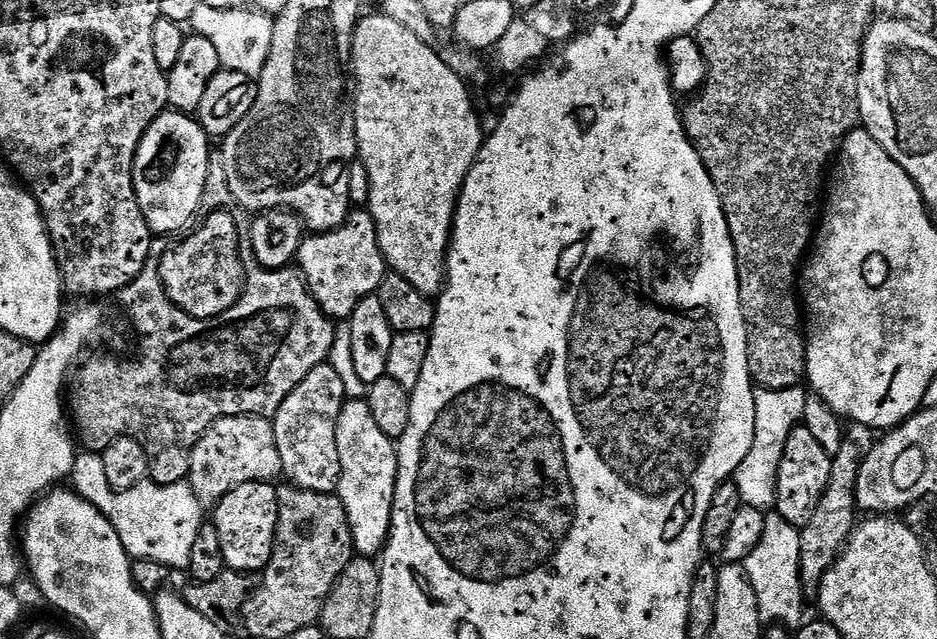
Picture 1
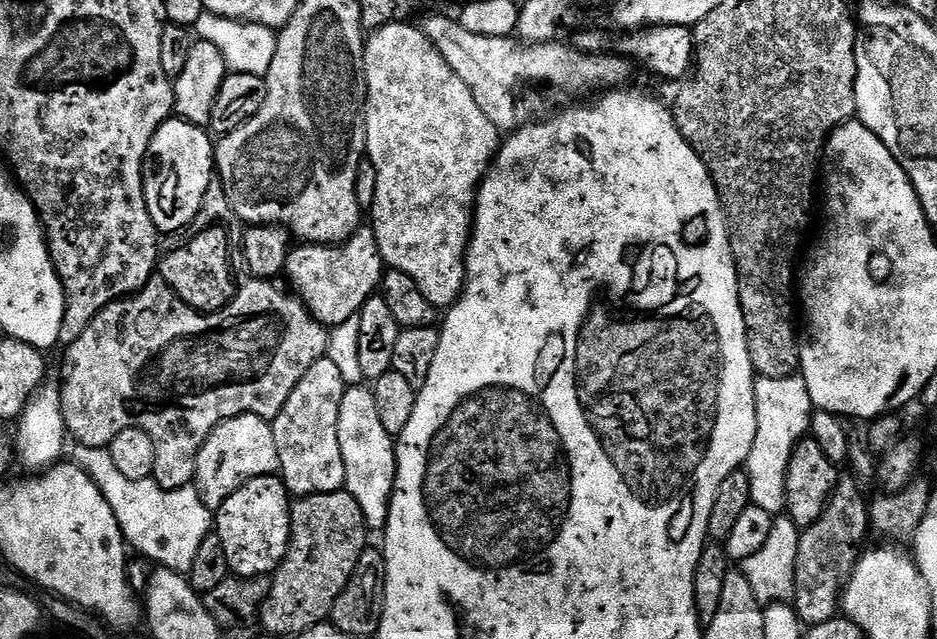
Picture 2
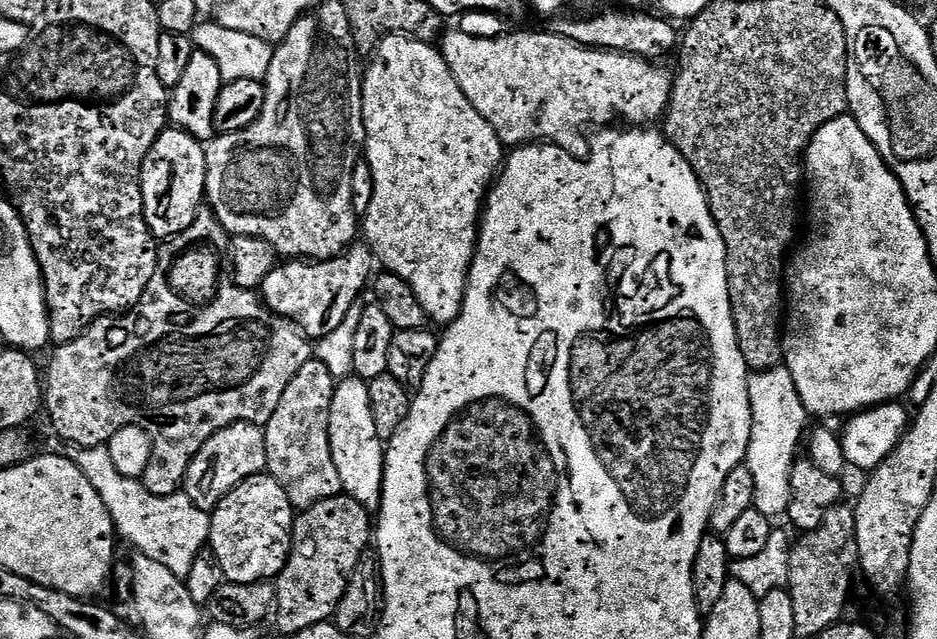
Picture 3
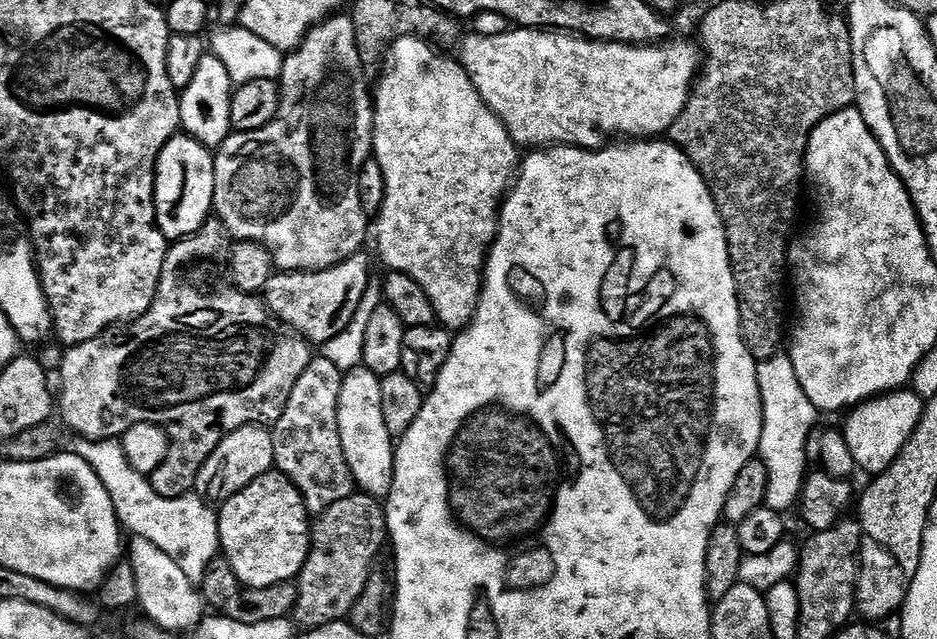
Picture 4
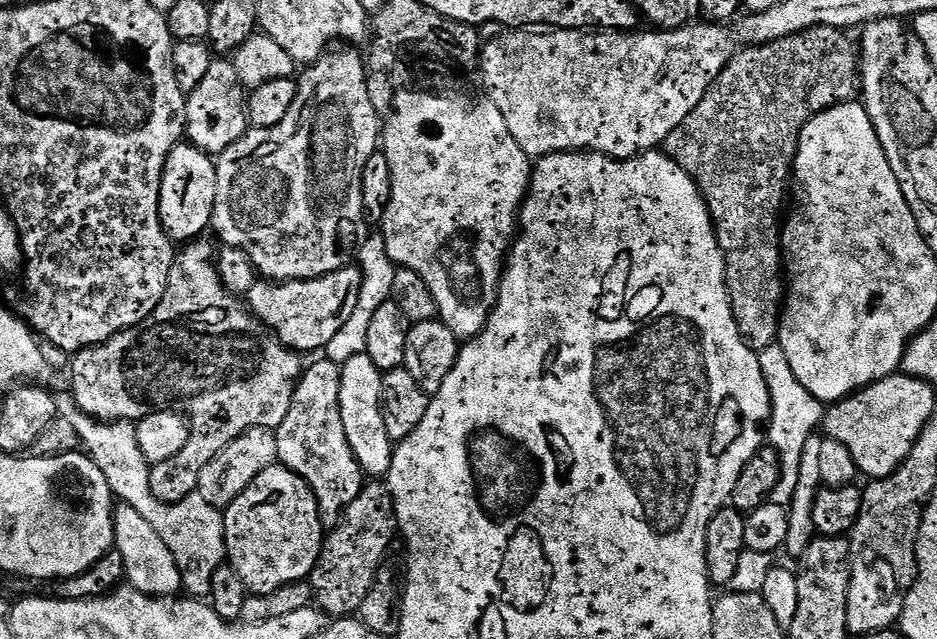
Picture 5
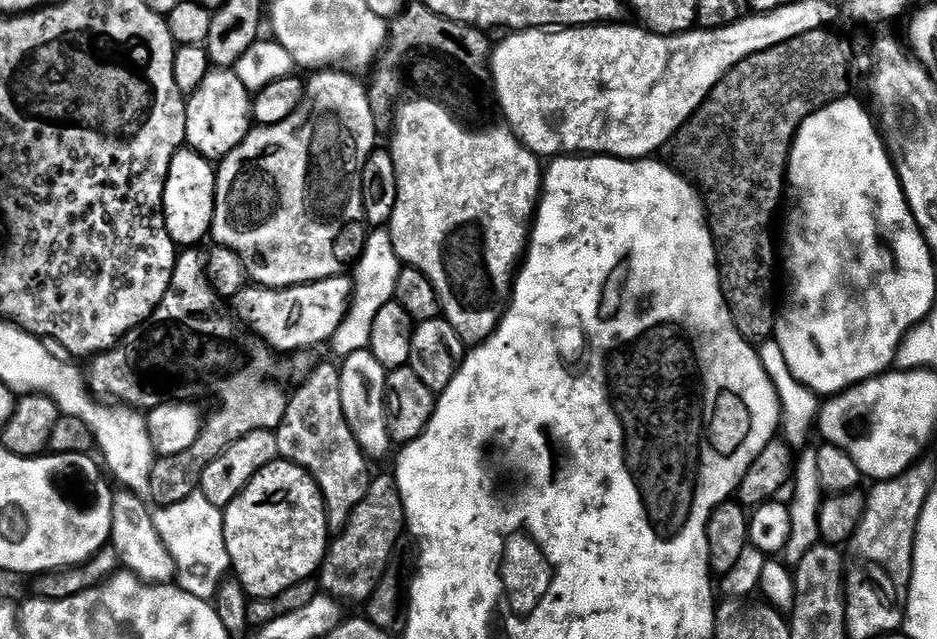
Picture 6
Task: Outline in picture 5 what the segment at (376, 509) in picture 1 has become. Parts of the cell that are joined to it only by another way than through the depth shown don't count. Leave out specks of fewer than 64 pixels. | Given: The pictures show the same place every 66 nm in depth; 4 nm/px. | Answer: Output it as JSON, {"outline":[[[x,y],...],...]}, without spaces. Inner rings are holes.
{"outline":[[[363,354],[345,362],[340,369],[340,377],[342,426],[346,426],[346,439],[350,442],[350,450],[354,450],[354,458],[358,458],[358,466],[365,477],[387,477],[392,465],[394,441],[386,434],[384,411],[380,408],[383,375],[380,369],[374,366],[374,362],[370,362],[370,358]]]}

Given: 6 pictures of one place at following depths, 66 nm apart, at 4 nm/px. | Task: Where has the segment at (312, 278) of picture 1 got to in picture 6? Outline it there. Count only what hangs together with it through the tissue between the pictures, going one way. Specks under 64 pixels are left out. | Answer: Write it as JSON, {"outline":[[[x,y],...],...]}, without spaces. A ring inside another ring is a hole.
{"outline":[[[345,274],[289,288],[244,286],[236,293],[234,304],[237,314],[245,320],[243,323],[252,324],[251,331],[260,334],[274,353],[295,354],[305,346],[312,346],[308,344],[327,345],[331,341],[347,316],[352,284],[353,277]]]}

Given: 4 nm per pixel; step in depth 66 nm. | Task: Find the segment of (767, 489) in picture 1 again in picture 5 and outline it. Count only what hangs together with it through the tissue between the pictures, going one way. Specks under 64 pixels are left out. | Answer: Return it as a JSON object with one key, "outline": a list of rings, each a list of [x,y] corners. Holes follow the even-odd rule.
{"outline":[[[779,343],[763,348],[759,353],[762,378],[768,387],[772,415],[766,425],[766,440],[780,459],[780,481],[774,486],[771,503],[787,508],[794,498],[794,489],[798,486],[798,470],[802,466],[802,450],[806,450],[806,442],[821,427],[826,411],[825,405],[794,378],[794,370],[790,370],[790,362],[782,354]]]}

